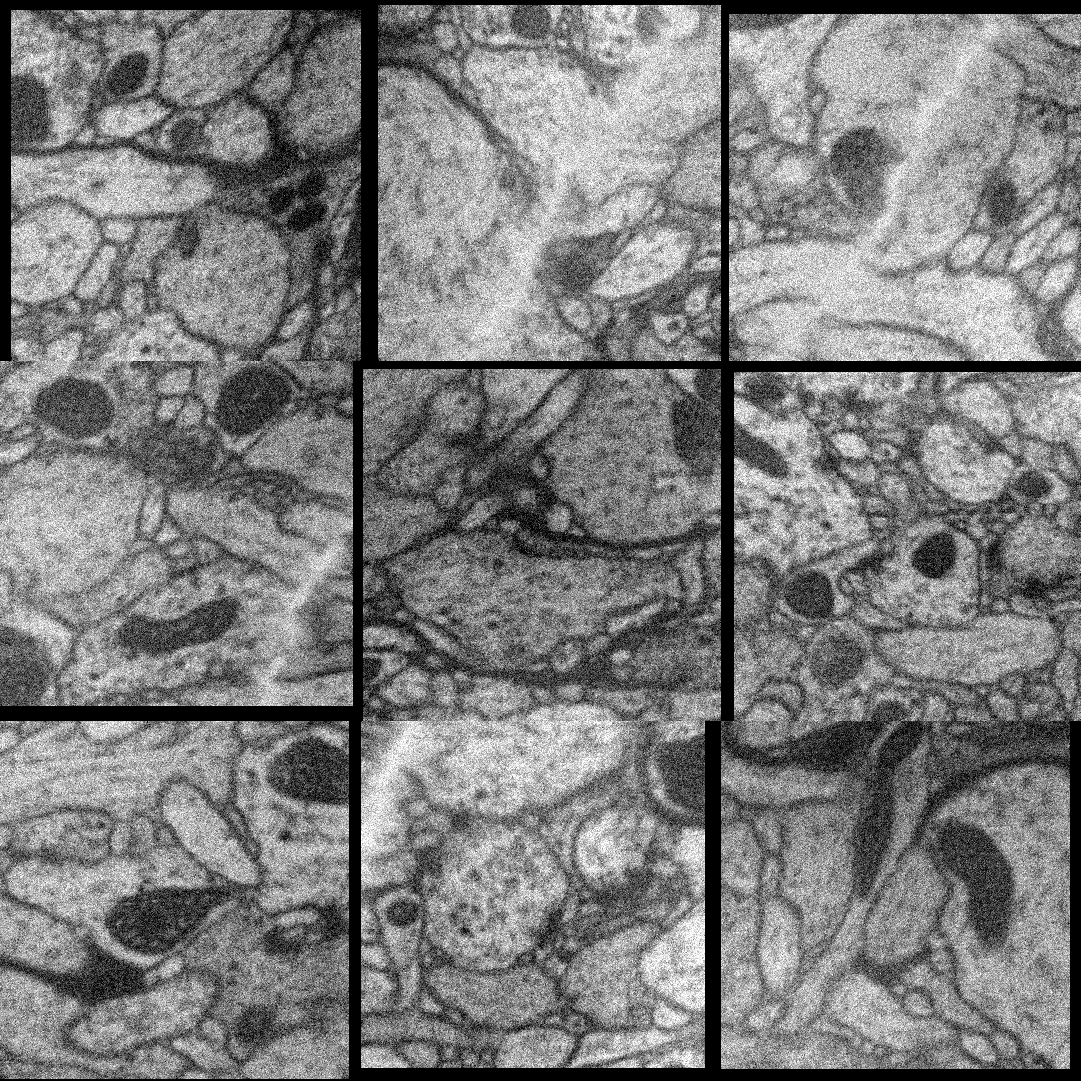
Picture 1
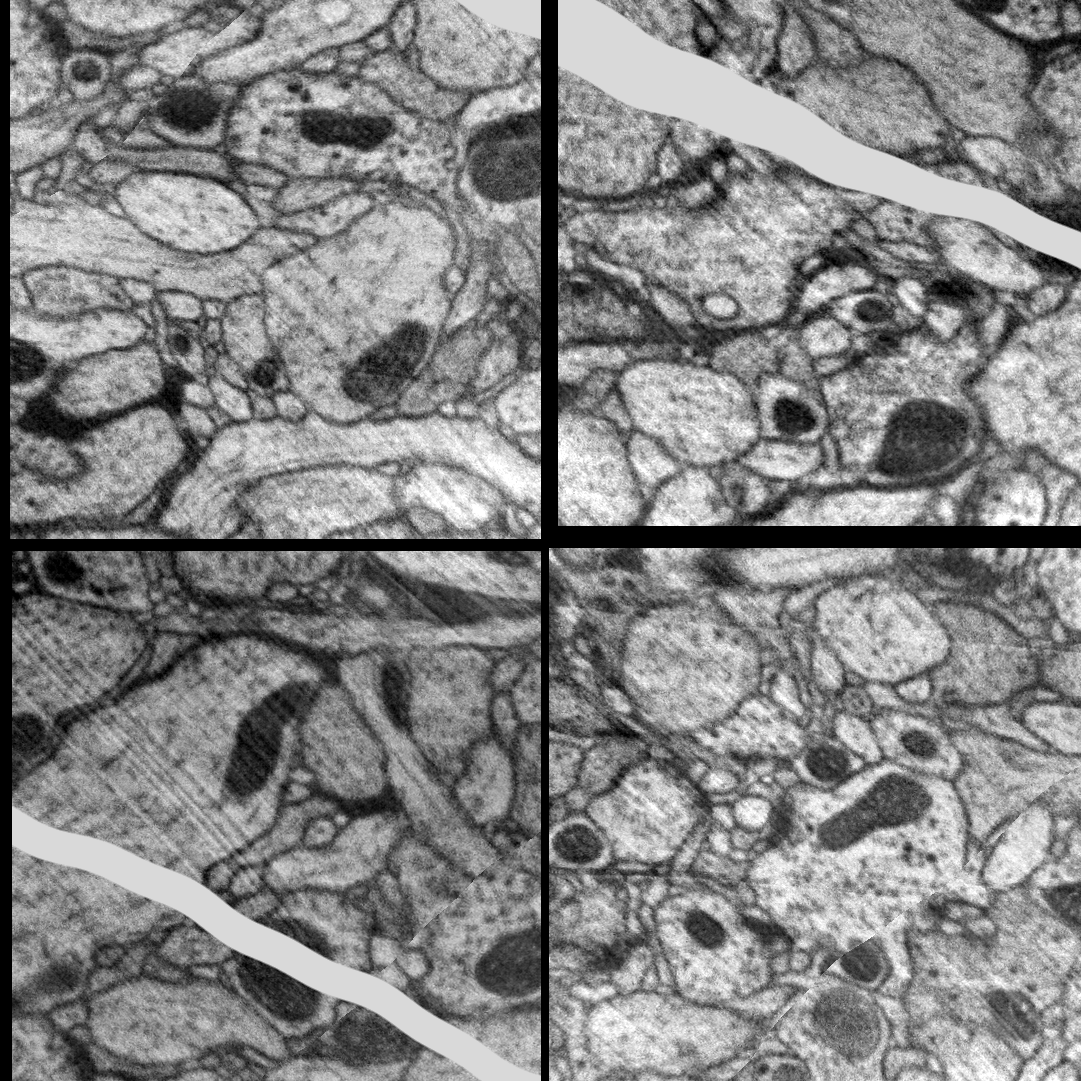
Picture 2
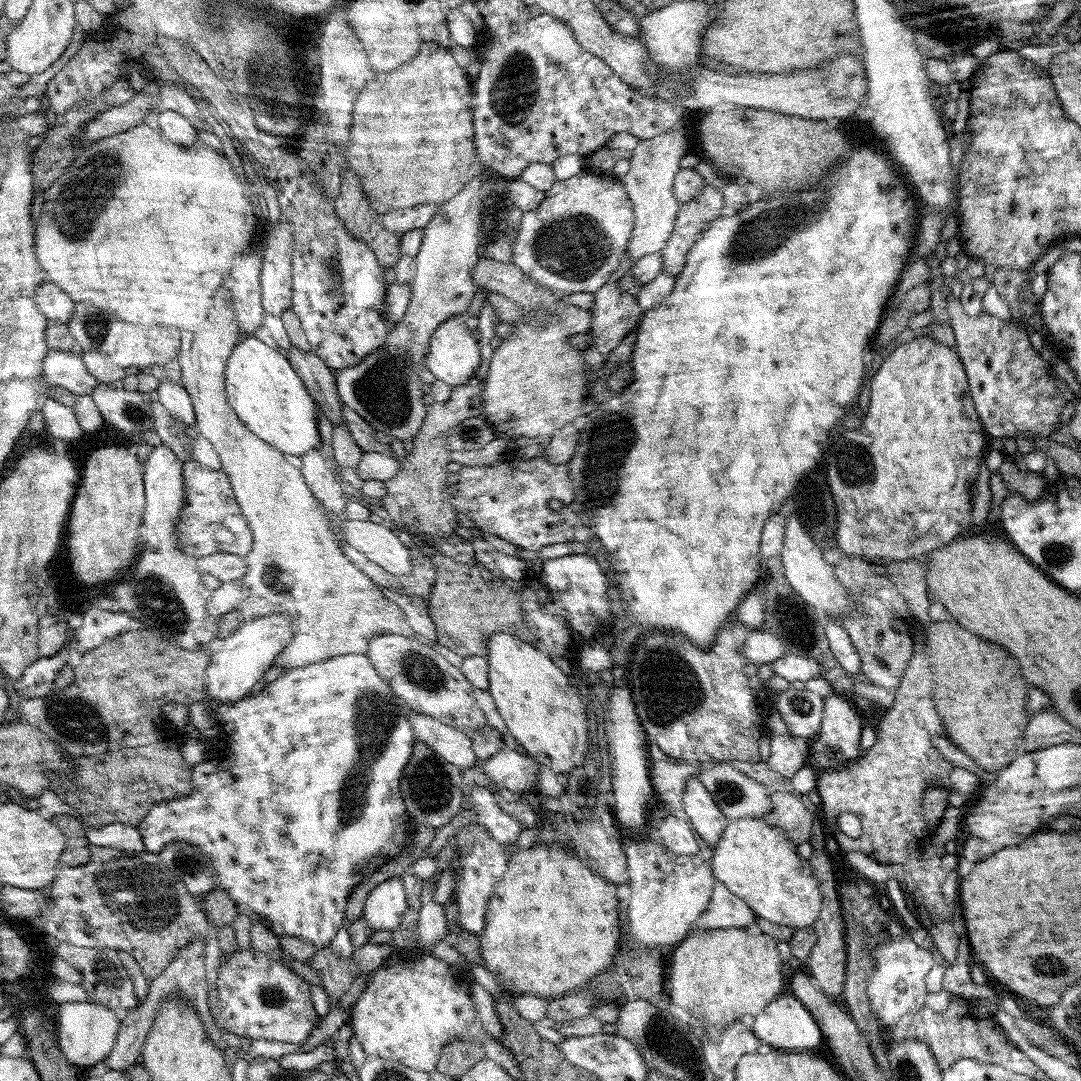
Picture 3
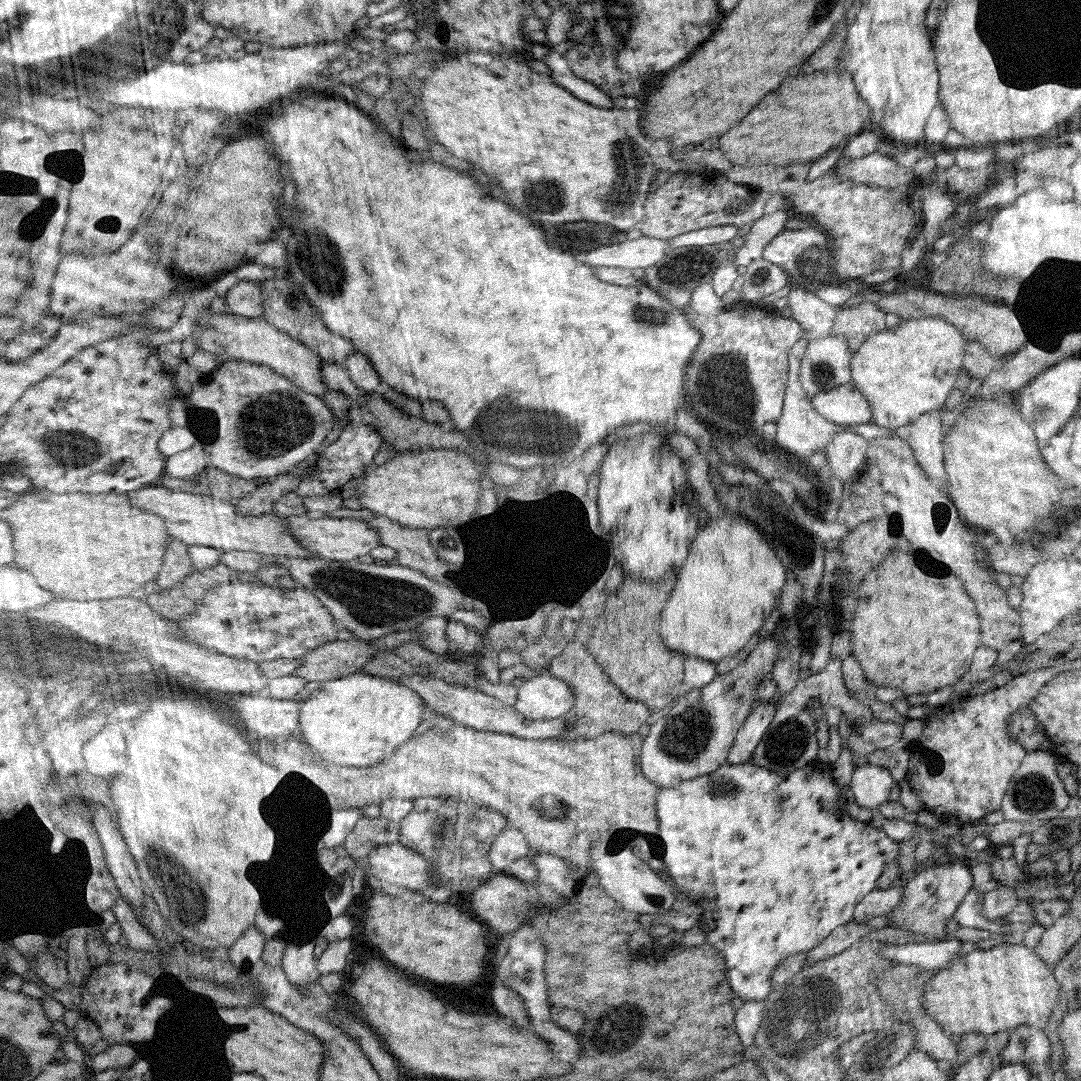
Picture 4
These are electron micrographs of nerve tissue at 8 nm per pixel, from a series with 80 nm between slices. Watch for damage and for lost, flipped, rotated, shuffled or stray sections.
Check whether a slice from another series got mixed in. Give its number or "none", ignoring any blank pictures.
none

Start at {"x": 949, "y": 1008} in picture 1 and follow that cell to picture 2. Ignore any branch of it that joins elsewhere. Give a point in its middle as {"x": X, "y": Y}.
{"x": 290, "y": 830}

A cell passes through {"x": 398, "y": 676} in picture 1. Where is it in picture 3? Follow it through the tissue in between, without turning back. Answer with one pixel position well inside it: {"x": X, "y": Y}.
{"x": 788, "y": 752}

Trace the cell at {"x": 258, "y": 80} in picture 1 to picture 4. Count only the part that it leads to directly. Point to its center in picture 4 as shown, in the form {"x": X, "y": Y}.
{"x": 924, "y": 439}

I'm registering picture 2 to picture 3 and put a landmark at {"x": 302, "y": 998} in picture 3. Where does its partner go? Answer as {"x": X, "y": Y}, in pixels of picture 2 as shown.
{"x": 697, "y": 908}

